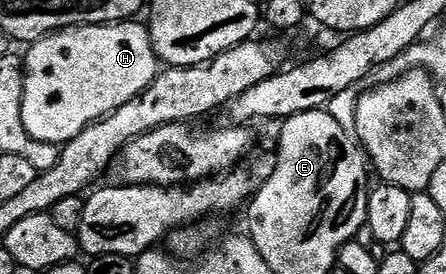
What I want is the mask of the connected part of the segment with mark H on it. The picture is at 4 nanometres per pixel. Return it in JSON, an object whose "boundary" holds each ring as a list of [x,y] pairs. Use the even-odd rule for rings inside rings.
{"boundary":[[[109,21],[104,25],[89,25],[84,29],[62,29],[53,32],[51,37],[37,40],[35,45],[28,48],[27,78],[23,89],[23,125],[27,125],[27,133],[31,133],[31,137],[54,145],[69,143],[76,135],[83,133],[83,129],[88,123],[94,123],[96,119],[110,115],[112,111],[119,109],[119,105],[131,101],[131,97],[135,97],[143,89],[147,89],[147,85],[151,85],[151,81],[156,77],[159,70],[159,60],[157,54],[153,52],[153,43],[149,40],[148,26],[144,22],[133,22],[137,21]]]}

